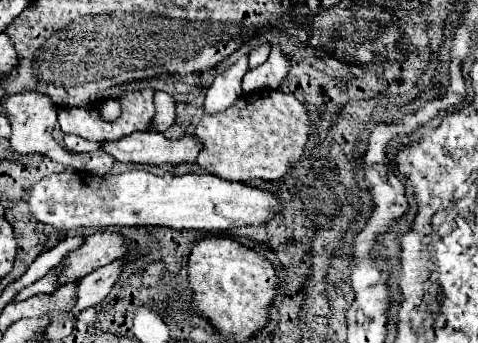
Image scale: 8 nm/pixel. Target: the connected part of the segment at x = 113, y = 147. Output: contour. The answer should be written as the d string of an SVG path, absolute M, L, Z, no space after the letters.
M133 132L119 140L103 140L101 150L111 154L117 162L167 166L195 162L199 154L199 140L195 136L185 136L171 142L159 132Z

